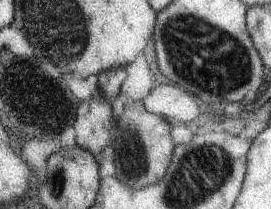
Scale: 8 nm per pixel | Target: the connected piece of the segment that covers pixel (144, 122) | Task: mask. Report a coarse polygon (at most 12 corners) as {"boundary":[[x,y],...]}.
{"boundary":[[124,107],[112,138],[114,178],[134,189],[170,164],[173,123]]}

